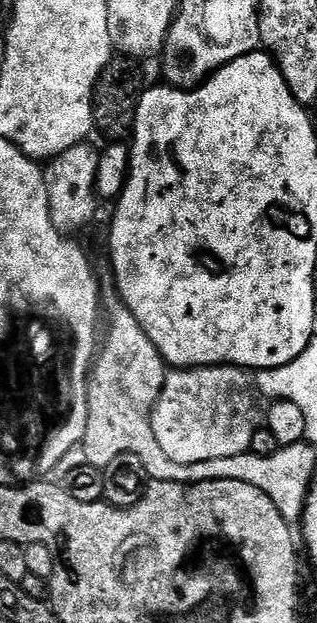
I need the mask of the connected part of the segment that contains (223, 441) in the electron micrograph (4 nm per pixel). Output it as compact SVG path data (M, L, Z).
M211 364L208 368L176 368L168 371L159 390L159 399L150 411L153 434L161 450L175 463L200 464L217 458L242 456L255 440L255 400L253 380L234 364Z

